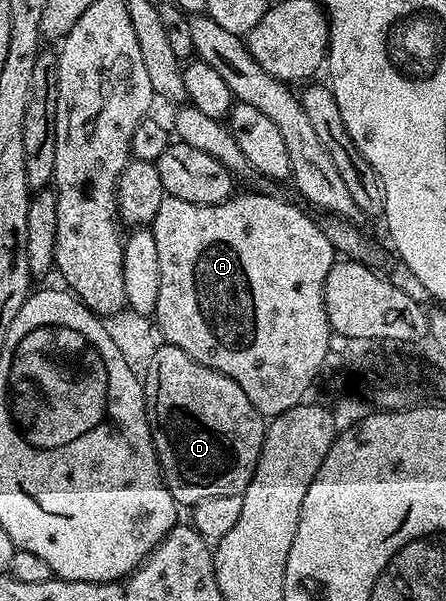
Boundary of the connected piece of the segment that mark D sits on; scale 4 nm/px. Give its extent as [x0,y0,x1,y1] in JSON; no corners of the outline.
[143,345,267,505]

